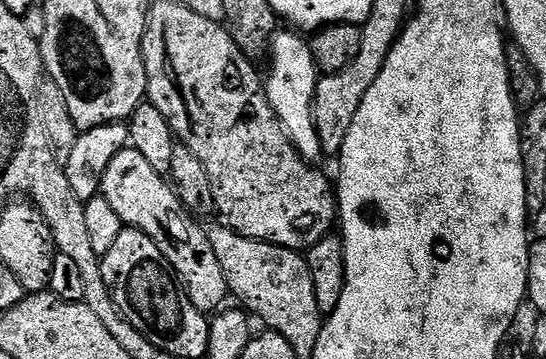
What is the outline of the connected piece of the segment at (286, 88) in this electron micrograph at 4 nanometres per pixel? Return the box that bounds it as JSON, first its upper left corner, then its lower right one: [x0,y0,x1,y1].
[264,31,323,162]

